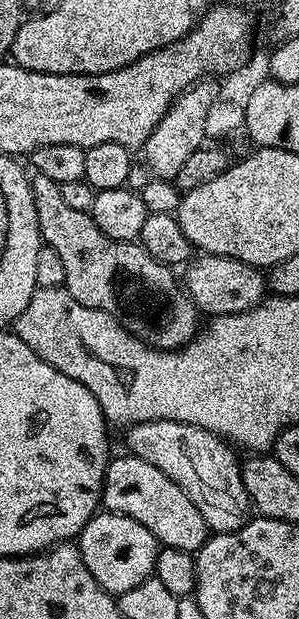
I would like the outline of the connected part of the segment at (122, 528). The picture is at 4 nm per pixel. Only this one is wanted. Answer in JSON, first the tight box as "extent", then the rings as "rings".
{"extent":[79,511,159,595],"rings":[[[101,511],[82,527],[79,534],[79,548],[83,563],[87,563],[87,571],[91,571],[95,583],[99,583],[99,587],[106,589],[108,593],[120,595],[123,591],[131,591],[131,587],[139,587],[139,583],[154,576],[153,568],[157,562],[159,542],[151,535],[151,531],[147,531],[147,527],[143,527],[143,523],[135,523],[135,519],[122,513]]]}

